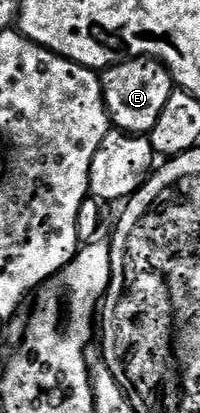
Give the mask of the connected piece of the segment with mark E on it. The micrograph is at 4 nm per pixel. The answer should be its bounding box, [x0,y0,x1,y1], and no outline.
[100,57,174,135]

